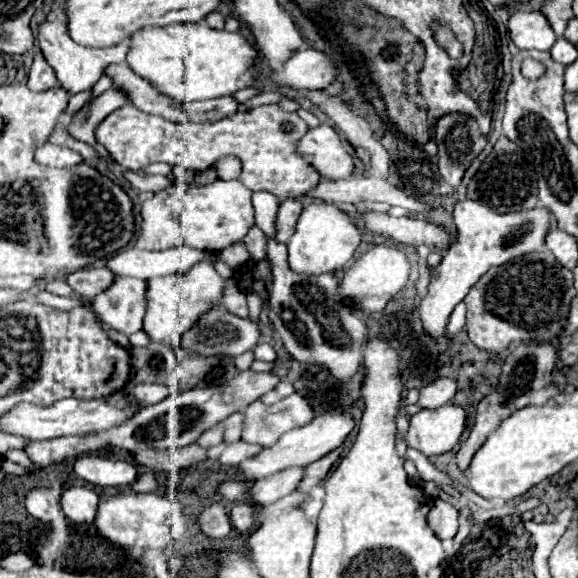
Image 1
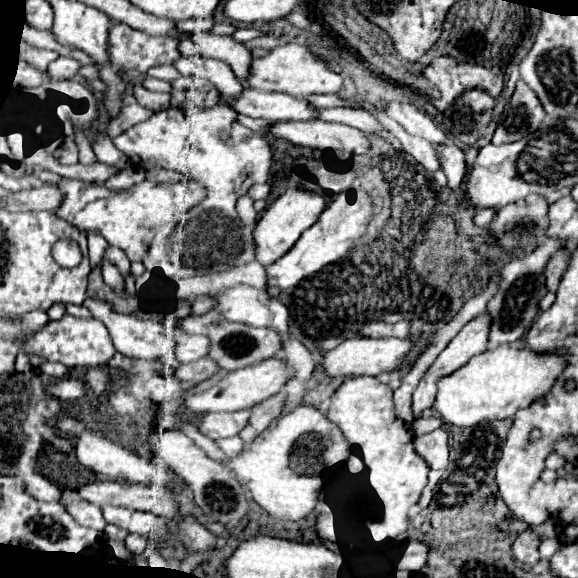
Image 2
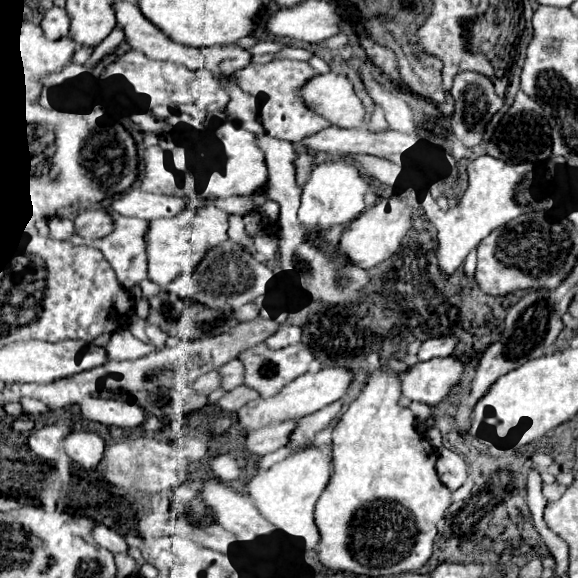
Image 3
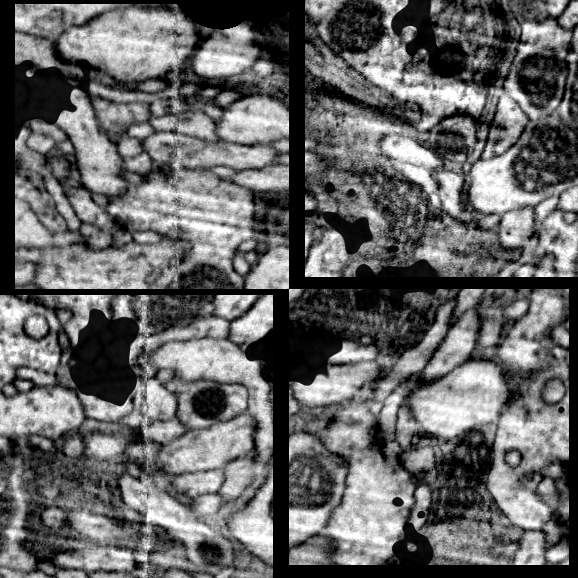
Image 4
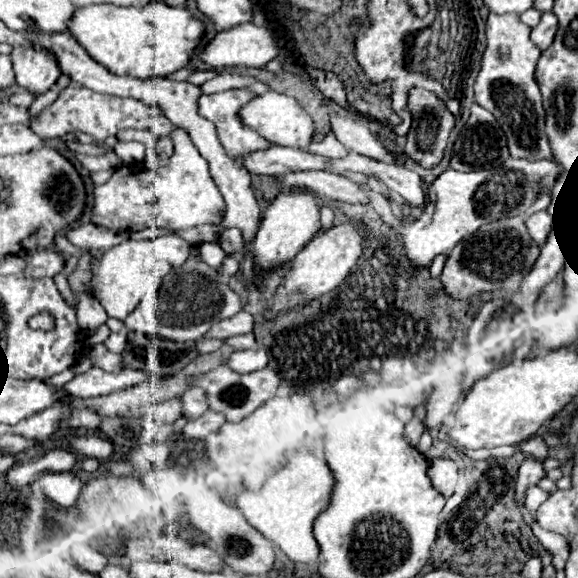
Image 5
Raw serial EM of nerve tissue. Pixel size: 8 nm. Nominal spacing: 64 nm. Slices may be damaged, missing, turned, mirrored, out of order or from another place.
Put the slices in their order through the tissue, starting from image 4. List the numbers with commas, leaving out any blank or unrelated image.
4, 2, 5, 3, 1

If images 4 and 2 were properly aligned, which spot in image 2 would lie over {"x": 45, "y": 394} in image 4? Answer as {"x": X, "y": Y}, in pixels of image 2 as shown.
{"x": 70, "y": 323}

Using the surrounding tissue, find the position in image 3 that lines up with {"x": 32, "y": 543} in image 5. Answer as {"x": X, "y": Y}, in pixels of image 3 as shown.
{"x": 50, "y": 500}

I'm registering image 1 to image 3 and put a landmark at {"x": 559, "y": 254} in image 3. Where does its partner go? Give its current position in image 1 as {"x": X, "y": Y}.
{"x": 548, "y": 299}

